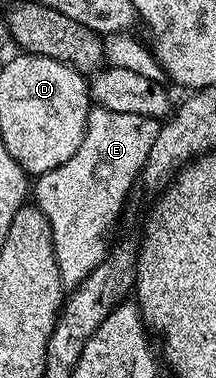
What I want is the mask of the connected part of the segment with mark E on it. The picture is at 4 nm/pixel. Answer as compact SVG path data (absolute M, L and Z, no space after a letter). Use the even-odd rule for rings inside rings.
M98 106L92 107L87 116L87 127L83 141L77 148L76 153L63 165L59 165L55 169L49 170L47 173L39 174L34 181L33 200L39 211L45 214L45 218L51 227L51 233L53 234L53 250L55 251L55 257L57 258L57 270L61 274L61 282L63 283L64 289L75 289L75 287L77 287L96 266L102 263L104 257L108 255L109 245L107 246L107 239L110 238L111 231L114 230L115 223L119 220L119 210L122 208L123 202L131 188L131 183L133 183L134 180L137 180L137 177L143 171L143 164L146 162L146 159L149 158L149 150L153 145L156 131L156 121L149 117L141 117L131 113L114 113L113 110L107 110Z

